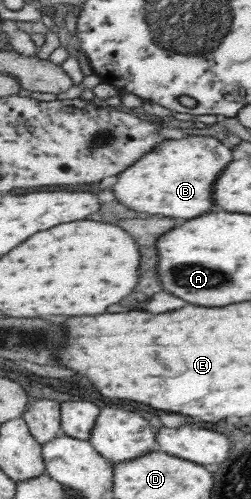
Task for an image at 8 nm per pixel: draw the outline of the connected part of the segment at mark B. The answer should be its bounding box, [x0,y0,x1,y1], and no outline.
[112,137,233,219]

